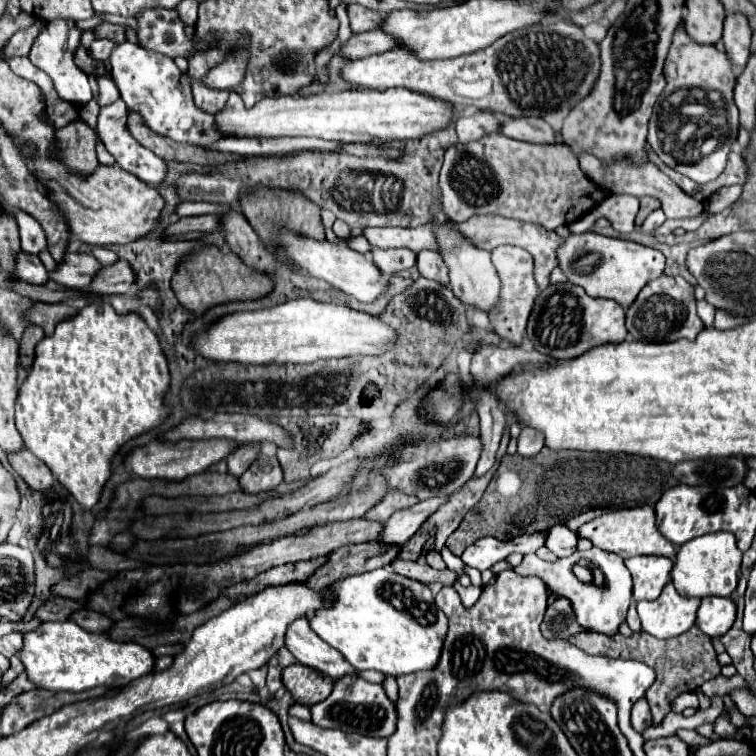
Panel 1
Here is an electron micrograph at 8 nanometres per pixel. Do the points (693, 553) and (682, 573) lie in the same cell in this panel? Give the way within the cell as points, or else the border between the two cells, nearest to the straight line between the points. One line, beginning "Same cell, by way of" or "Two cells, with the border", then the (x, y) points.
Same cell, by way of (691, 581), (681, 579)

